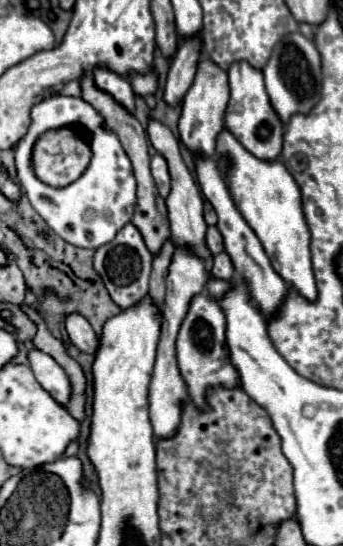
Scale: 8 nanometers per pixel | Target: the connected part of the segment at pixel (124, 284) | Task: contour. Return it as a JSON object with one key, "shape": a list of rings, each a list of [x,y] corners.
{"shape":[[[125,225],[111,243],[97,249],[93,265],[95,265],[95,271],[103,277],[113,301],[121,309],[127,309],[127,307],[135,305],[149,291],[151,261],[153,261],[153,255],[145,247],[141,233],[135,229],[135,225]]]}

